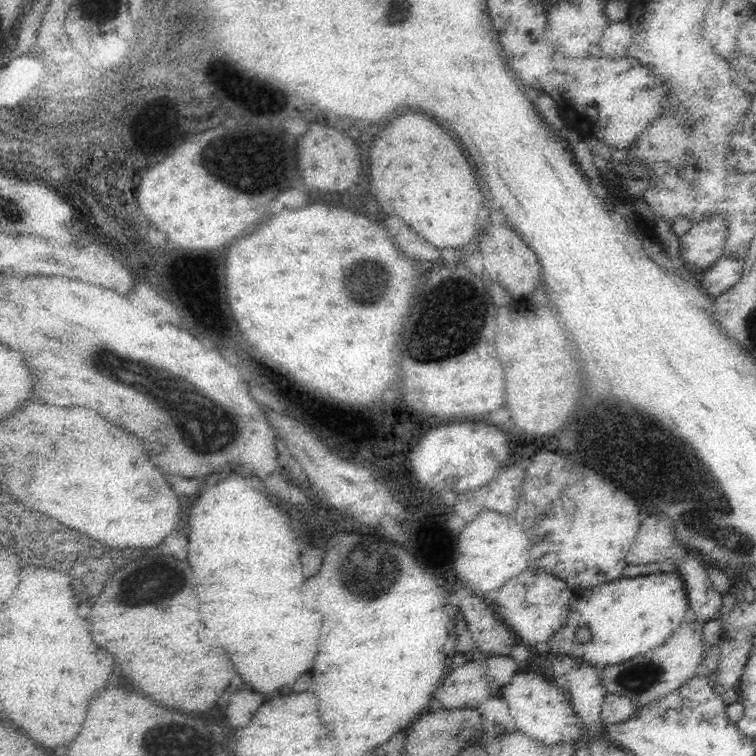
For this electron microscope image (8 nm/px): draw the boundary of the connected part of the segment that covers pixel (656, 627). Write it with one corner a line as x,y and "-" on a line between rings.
674,570
620,578
582,590
562,628
537,649
537,658
542,661
543,655
549,652
573,656
600,668
620,664
664,644
689,617
687,592
683,580

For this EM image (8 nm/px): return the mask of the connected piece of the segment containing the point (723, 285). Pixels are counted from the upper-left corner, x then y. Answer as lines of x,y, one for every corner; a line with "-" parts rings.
722,257
714,265
700,272
704,293
716,298
733,288
741,278
745,262
732,257

